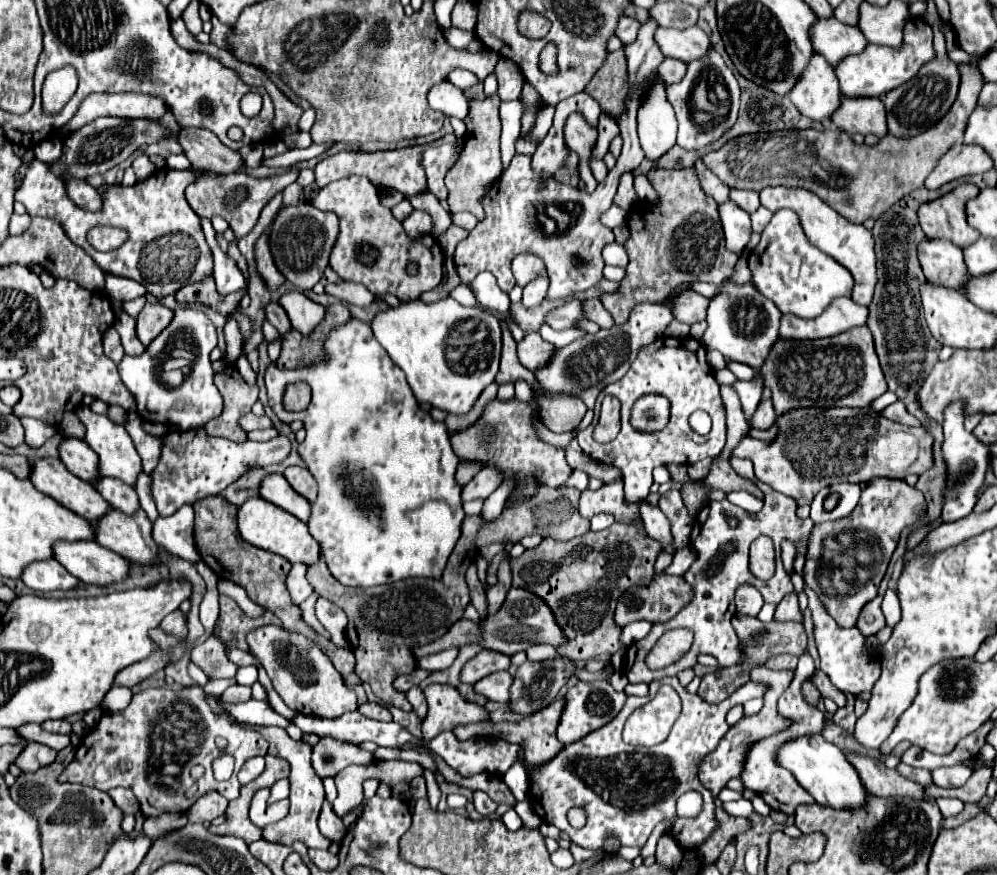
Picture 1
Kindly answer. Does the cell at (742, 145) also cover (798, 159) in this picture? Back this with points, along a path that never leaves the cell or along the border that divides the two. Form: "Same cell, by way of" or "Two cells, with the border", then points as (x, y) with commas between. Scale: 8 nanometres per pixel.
Same cell, by way of (770, 159)

